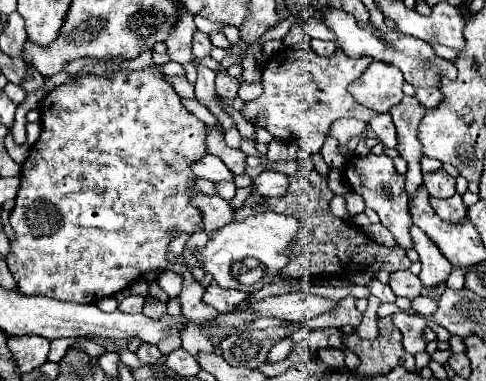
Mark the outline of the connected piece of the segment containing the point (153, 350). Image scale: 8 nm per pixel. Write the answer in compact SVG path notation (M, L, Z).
M142 344L136 352L136 356L140 358L140 362L144 364L156 364L158 358L162 356L162 352L156 348L156 346L150 346L150 344Z

